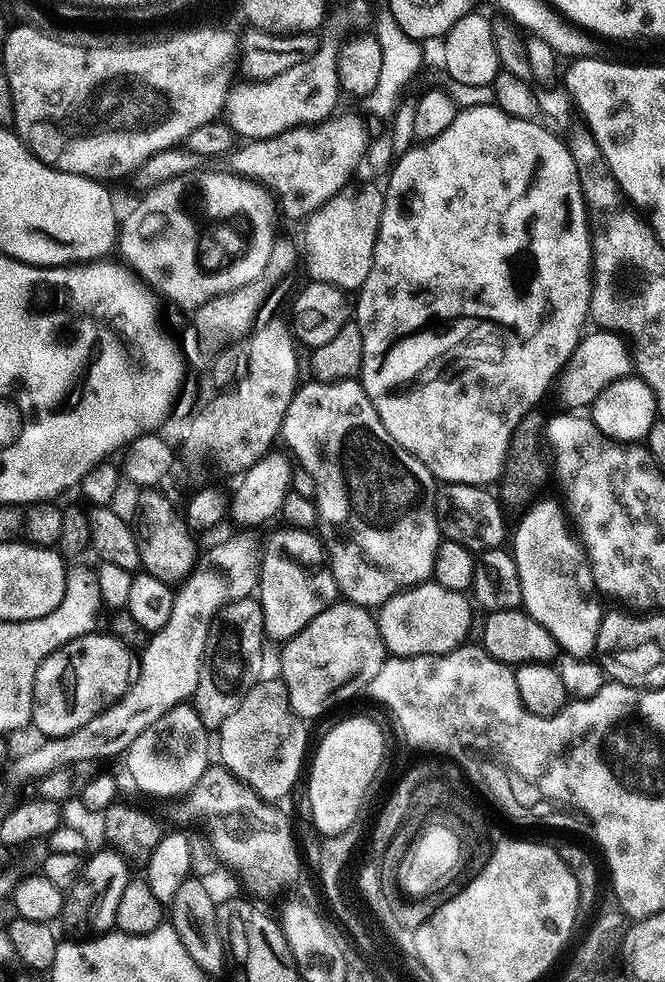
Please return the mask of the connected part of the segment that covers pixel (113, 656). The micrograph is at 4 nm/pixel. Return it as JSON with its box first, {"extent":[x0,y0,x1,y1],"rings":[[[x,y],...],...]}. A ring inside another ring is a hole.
{"extent":[32,630,134,738],"rings":[[[103,630],[87,632],[85,636],[66,642],[54,654],[50,654],[38,666],[38,674],[34,678],[34,698],[32,699],[33,729],[41,732],[41,737],[49,738],[69,735],[71,731],[85,726],[95,715],[115,703],[125,692],[134,679],[134,654],[116,636],[107,636]]]}

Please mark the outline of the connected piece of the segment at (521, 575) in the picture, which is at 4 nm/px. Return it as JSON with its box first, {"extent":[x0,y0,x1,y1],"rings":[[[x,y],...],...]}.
{"extent":[510,499,605,659],"rings":[[[537,499],[529,508],[525,508],[520,520],[516,524],[516,533],[510,536],[510,551],[518,566],[518,582],[522,586],[520,599],[523,611],[528,613],[534,622],[546,626],[559,646],[561,653],[574,658],[589,659],[596,651],[598,642],[598,626],[602,622],[605,609],[600,608],[601,597],[596,590],[596,583],[592,577],[592,566],[588,563],[588,556],[577,537],[566,521],[565,511],[556,499]]]}

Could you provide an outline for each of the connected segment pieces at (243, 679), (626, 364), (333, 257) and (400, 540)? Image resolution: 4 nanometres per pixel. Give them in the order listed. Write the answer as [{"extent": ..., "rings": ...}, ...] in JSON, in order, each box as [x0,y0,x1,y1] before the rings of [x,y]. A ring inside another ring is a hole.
[{"extent":[190,596,265,730],"rings":[[[246,596],[230,601],[214,616],[201,662],[200,681],[190,699],[209,730],[219,729],[220,724],[238,710],[238,702],[260,683],[265,675],[264,644],[264,615],[259,599]]]},{"extent":[554,330,633,410],"rings":[[[592,330],[581,335],[574,354],[560,370],[560,375],[554,384],[554,393],[564,403],[568,410],[584,410],[592,405],[615,380],[621,380],[623,376],[633,371],[630,349],[623,336],[618,332],[606,332]]]},{"extent":[302,182,384,290],"rings":[[[349,182],[334,198],[303,221],[302,268],[317,284],[329,284],[341,290],[360,289],[370,274],[378,222],[382,218],[384,189],[376,182]],[[377,184],[377,185],[376,185]]]},{"extent":[280,379,442,610],"rings":[[[359,379],[339,380],[333,384],[311,383],[301,383],[297,387],[296,393],[292,395],[292,401],[286,410],[284,421],[280,427],[282,444],[284,440],[285,446],[283,445],[283,447],[291,453],[294,460],[294,455],[296,455],[295,463],[299,467],[304,468],[306,474],[310,474],[310,478],[314,478],[318,535],[324,545],[328,566],[332,569],[336,579],[337,593],[347,603],[356,604],[359,608],[376,610],[394,594],[404,591],[405,588],[413,588],[416,584],[425,583],[432,575],[434,554],[438,550],[442,539],[440,535],[440,522],[436,519],[438,481],[436,477],[430,474],[430,470],[426,470],[426,466],[422,466],[422,462],[418,462],[418,458],[414,458],[414,454],[402,450],[402,446],[398,446],[398,442],[394,442],[394,438],[390,438],[390,430],[386,426],[382,426],[382,418],[378,418],[378,410],[374,410],[374,406],[370,402],[366,390],[361,386]]]}]

